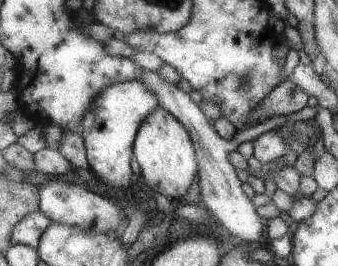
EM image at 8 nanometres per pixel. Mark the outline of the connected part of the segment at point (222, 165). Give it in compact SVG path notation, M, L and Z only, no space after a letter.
M142 69L142 77L140 77L138 81L144 83L144 85L148 85L148 89L156 93L160 106L164 107L166 111L170 111L176 119L180 119L184 127L191 132L192 140L195 141L197 159L199 160L202 204L210 209L210 212L219 220L219 223L226 228L232 237L238 239L241 244L246 244L253 248L264 245L266 239L268 239L266 235L268 225L268 221L266 221L267 218L258 215L260 214L258 207L254 206L254 203L250 201L250 197L244 193L242 181L240 181L240 177L238 177L234 165L230 162L230 153L236 151L238 145L241 143L251 142L261 133L270 130L275 131L282 127L282 125L286 125L286 123L307 121L308 119L314 118L316 107L304 107L304 109L298 111L298 113L291 113L286 116L273 116L247 129L236 130L233 138L227 141L218 135L218 131L214 129L214 125L212 125L211 120L206 116L206 113L204 113L204 109L192 99L191 93L182 91L182 89L177 87L177 83L166 81L162 75L158 74L158 71L148 71L146 69Z

